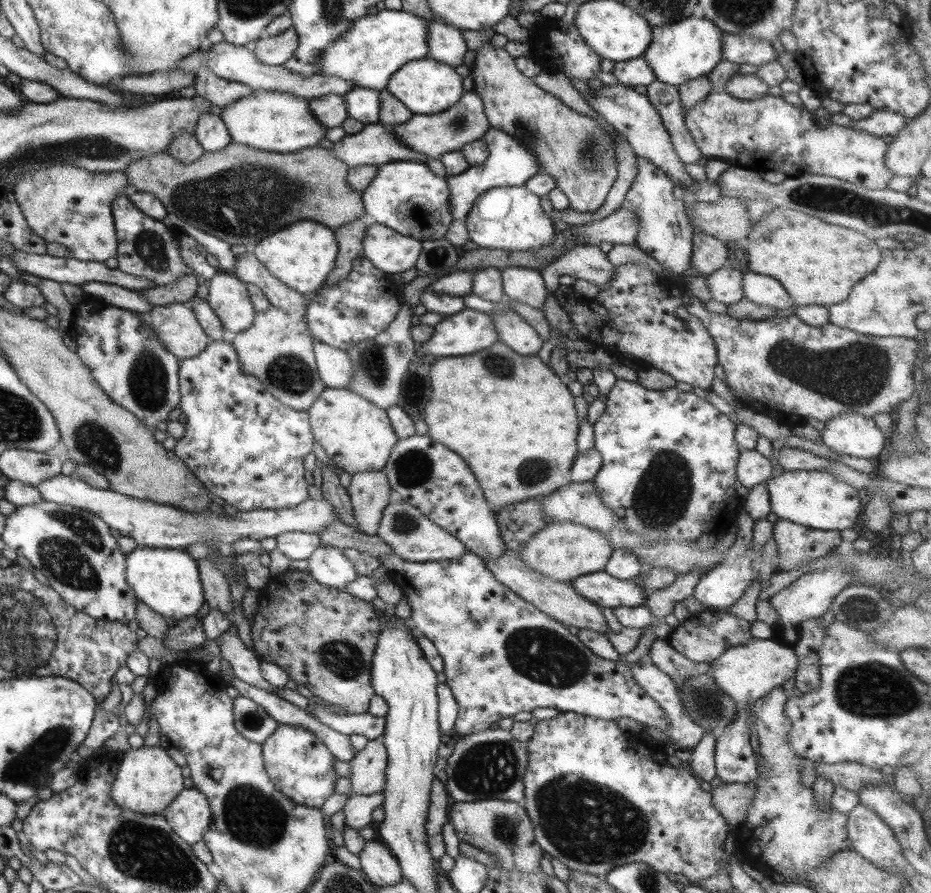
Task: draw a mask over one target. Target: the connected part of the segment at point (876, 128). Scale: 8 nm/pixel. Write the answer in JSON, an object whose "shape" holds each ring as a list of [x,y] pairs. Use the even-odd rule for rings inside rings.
{"shape":[[[874,110],[867,118],[853,121],[850,127],[853,130],[866,132],[871,136],[895,136],[907,123],[907,119],[897,112],[888,110]]]}

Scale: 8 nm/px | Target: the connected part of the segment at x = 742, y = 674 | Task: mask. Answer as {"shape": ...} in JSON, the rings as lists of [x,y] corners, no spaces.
{"shape":[[[776,637],[769,640],[752,638],[747,644],[731,647],[709,663],[710,677],[714,685],[728,696],[734,704],[747,702],[750,706],[771,688],[782,685],[794,676],[797,659],[792,645],[782,644]]]}

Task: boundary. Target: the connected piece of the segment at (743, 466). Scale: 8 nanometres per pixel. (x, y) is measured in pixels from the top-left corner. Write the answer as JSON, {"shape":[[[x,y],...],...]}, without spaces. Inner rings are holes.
{"shape":[[[740,450],[736,462],[736,479],[745,488],[753,488],[771,478],[771,462],[759,452]]]}

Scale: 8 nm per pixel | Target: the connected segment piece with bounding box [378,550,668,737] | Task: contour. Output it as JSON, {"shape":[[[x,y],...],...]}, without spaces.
{"shape":[[[466,550],[461,556],[451,560],[436,561],[404,561],[395,553],[385,555],[379,560],[379,564],[385,568],[386,576],[399,588],[402,598],[406,600],[411,614],[409,615],[409,624],[415,627],[423,636],[426,636],[437,649],[442,660],[442,672],[445,675],[445,683],[450,688],[455,702],[458,706],[456,719],[454,722],[454,731],[463,737],[473,733],[489,729],[489,725],[498,722],[503,718],[513,717],[517,712],[531,712],[534,708],[549,708],[560,712],[574,712],[583,716],[590,716],[598,719],[615,720],[615,718],[632,718],[635,722],[664,730],[668,726],[668,718],[665,711],[637,684],[634,676],[631,674],[629,664],[619,660],[605,660],[596,654],[593,654],[575,635],[570,634],[566,627],[555,622],[550,616],[539,612],[532,604],[521,600],[516,594],[513,594],[508,588],[505,588],[500,582],[497,582],[491,573],[485,568],[483,561],[469,550]]]}

